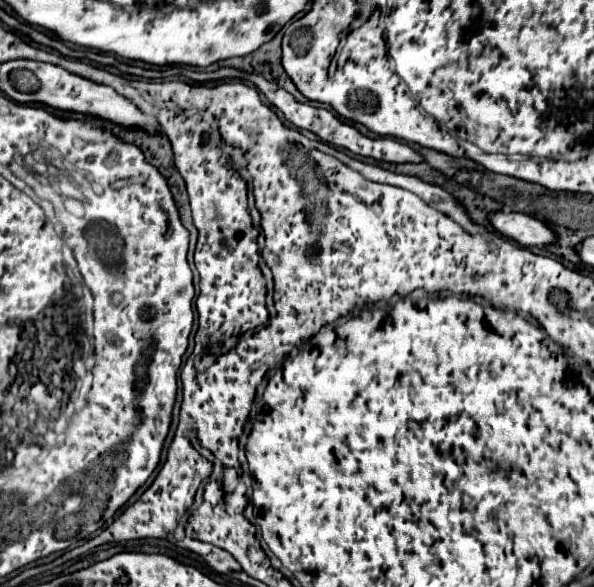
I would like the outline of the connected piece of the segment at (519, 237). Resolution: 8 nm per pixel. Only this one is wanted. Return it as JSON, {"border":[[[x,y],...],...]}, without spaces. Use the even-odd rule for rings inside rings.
{"border":[[[494,210],[488,212],[488,222],[494,226],[496,232],[500,232],[506,238],[512,238],[522,246],[544,248],[546,244],[554,242],[554,232],[544,222],[528,214]]]}

